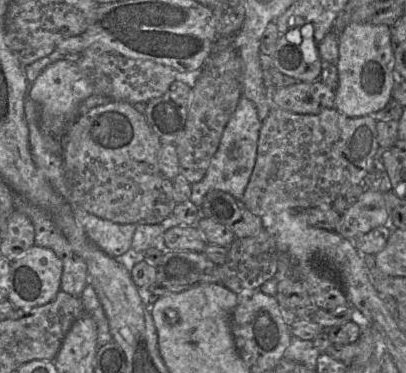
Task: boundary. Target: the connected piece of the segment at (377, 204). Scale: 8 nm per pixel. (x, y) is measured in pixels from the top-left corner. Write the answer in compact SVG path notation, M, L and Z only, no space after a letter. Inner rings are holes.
M367 189L359 200L341 215L335 232L353 240L380 225L388 224L389 214L384 193L380 190Z

